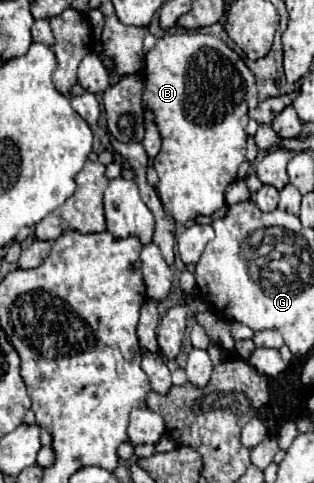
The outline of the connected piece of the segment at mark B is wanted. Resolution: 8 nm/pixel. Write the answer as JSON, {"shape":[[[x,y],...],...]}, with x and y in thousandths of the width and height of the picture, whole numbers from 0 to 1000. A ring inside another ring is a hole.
{"shape":[[[586,66],[535,70],[503,79],[497,95],[465,108],[459,120],[459,199],[452,211],[465,224],[484,224],[497,236],[497,261],[516,282],[516,311],[490,327],[490,348],[503,356],[497,398],[516,414],[522,435],[561,460],[599,460],[637,443],[682,443],[707,431],[713,393],[752,373],[758,344],[777,335],[783,319],[783,257],[790,228],[822,215],[822,186],[809,157],[777,133],[777,124],[732,104],[694,75],[643,66]]]}

